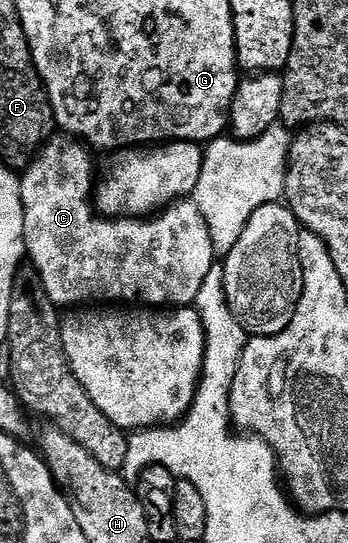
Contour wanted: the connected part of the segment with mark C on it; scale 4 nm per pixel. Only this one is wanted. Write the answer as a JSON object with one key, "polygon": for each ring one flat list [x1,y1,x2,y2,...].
{"polygon":[[58,134,42,145,40,151,31,160,29,167,20,176,22,182,22,201,24,202,26,256,29,263,33,264,34,269,40,274,40,278,44,282,44,290,48,290,48,298,55,306,63,306,62,304,70,304,66,306,94,306,99,302,105,302,110,306,193,305,200,294,200,286,204,286,204,278,208,278,208,274,216,266,216,257,210,231,200,214,198,205,193,202,175,202,165,210,159,211,149,218,103,218,96,211,95,205,92,203,92,197,96,191,96,175,94,176,94,160,89,154,91,155,79,141,65,134]]}

